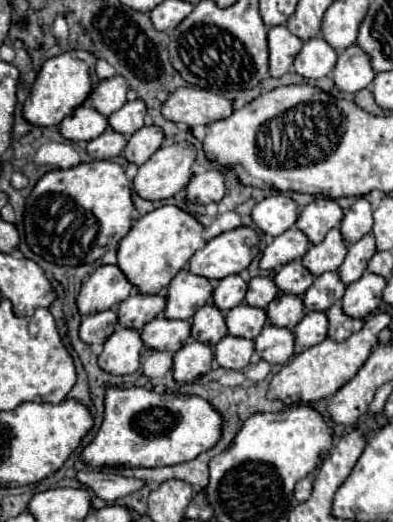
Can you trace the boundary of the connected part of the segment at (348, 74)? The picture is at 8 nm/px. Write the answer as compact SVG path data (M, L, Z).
M358 44L348 46L338 56L338 64L332 72L332 78L342 92L358 92L362 88L368 88L374 76L376 72L372 68L370 54L364 52Z

